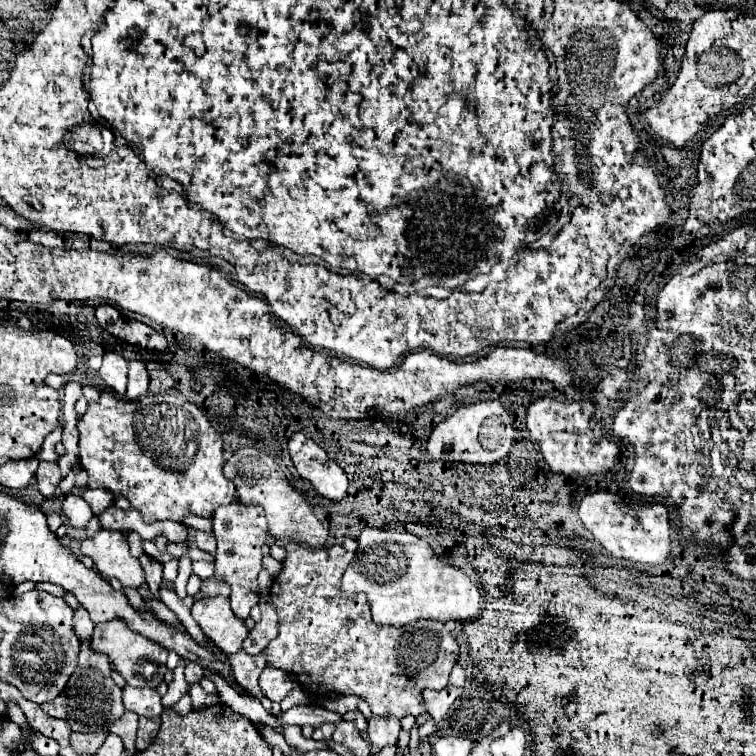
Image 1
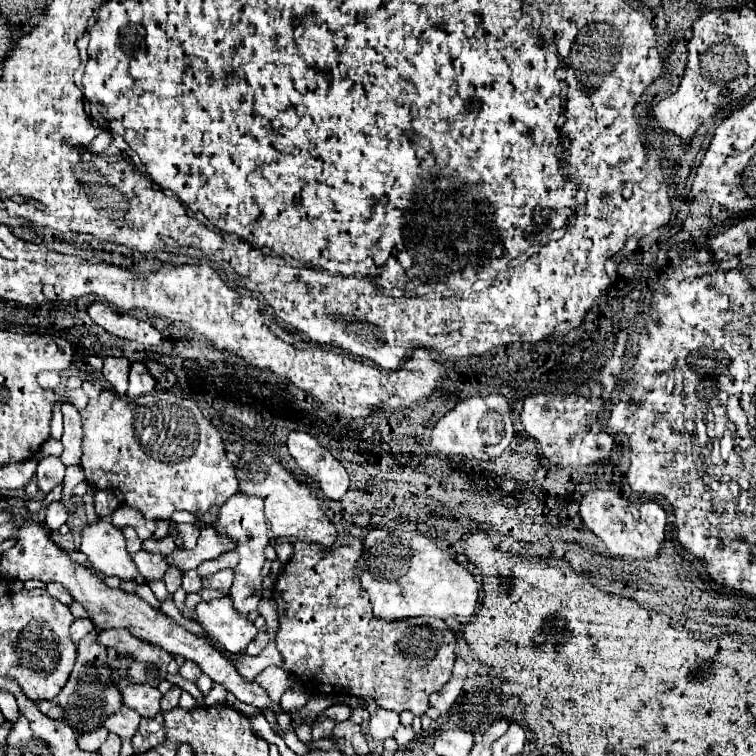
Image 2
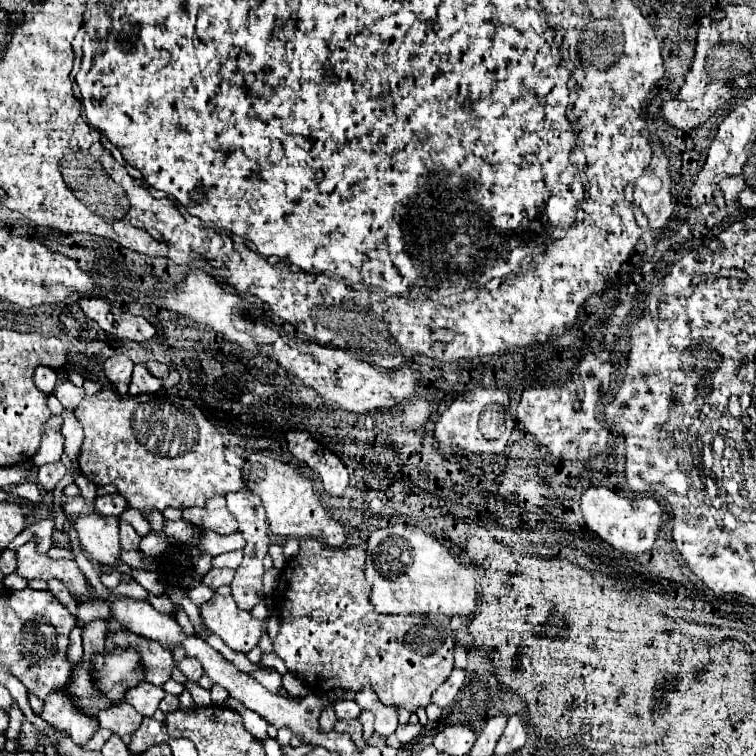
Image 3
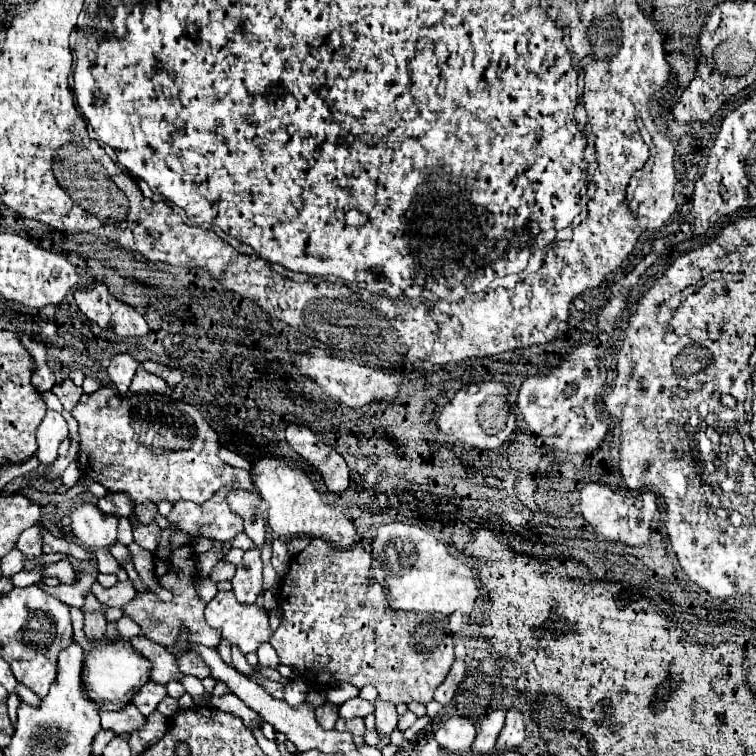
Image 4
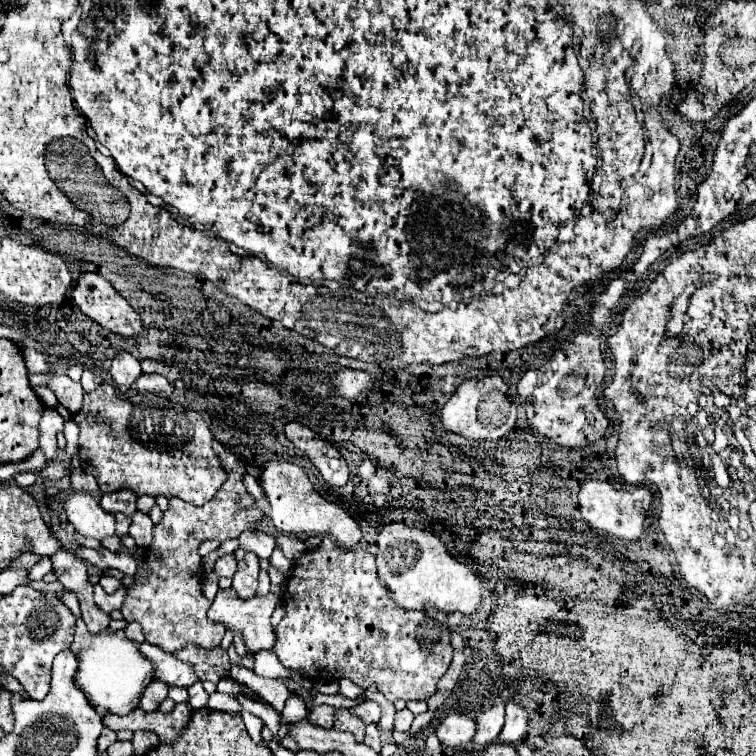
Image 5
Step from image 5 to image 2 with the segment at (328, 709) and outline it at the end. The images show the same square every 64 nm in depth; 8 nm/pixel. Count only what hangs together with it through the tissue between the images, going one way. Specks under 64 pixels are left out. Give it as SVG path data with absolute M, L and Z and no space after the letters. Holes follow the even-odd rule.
M318 718L316 722L314 722L314 726L312 726L312 738L314 740L320 740L320 738L326 738L326 736L330 736L332 734L332 730L334 730L334 726L336 726L336 722L334 720L330 720L330 718Z

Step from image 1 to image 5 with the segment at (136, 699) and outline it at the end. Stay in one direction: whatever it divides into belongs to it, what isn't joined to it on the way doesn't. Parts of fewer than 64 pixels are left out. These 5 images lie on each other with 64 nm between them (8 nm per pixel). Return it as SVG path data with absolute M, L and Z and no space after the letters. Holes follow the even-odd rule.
M152 680L150 686L148 686L148 688L144 690L144 694L142 694L140 708L142 708L144 712L154 712L154 710L158 710L160 702L162 702L166 696L168 696L168 686L162 684L162 682L158 682L158 680Z

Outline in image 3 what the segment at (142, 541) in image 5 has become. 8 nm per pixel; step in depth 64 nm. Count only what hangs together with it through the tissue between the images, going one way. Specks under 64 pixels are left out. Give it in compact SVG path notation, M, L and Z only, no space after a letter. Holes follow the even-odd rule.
M150 530L146 536L140 538L140 550L148 556L160 556L164 554L164 534Z

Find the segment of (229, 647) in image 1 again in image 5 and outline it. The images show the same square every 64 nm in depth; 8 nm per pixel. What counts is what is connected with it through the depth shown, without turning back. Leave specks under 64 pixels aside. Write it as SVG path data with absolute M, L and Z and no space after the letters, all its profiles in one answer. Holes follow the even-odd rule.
M226 588L226 590L218 590L218 594L208 610L208 618L226 624L226 628L232 630L234 634L242 634L248 652L254 654L260 650L272 650L272 646L276 642L276 630L270 624L270 616L272 616L276 604L278 604L278 596L272 592L266 596L252 596L250 600L242 600L232 588Z

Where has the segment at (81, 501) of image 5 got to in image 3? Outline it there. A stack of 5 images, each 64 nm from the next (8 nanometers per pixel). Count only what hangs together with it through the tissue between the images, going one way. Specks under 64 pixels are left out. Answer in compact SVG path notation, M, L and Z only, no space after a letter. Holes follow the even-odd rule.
M84 512L78 514L72 526L78 532L82 548L92 560L108 566L120 562L120 536L116 516L98 516L96 512Z

